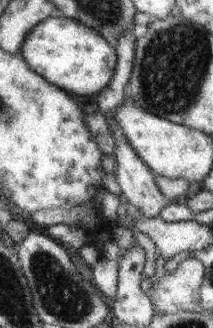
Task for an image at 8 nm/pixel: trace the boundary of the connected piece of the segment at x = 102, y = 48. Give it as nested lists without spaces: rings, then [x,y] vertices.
[[[47,17],[39,21],[23,39],[19,49],[24,61],[52,85],[76,95],[100,93],[110,84],[117,55],[114,46],[99,30],[67,17]]]

